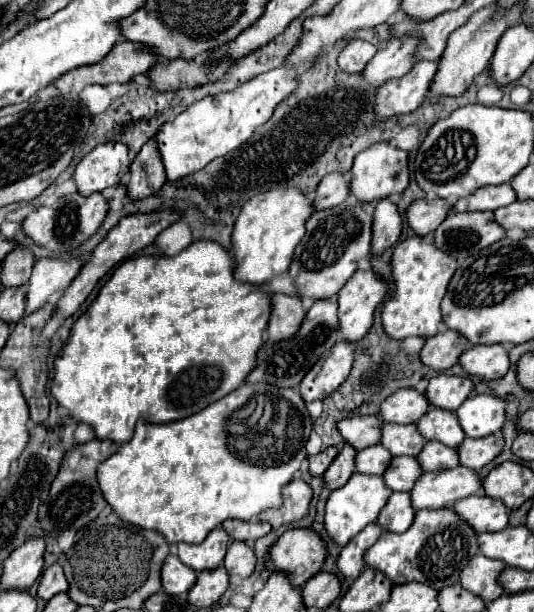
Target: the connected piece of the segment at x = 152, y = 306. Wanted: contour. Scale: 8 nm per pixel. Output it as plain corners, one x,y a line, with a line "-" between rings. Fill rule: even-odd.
195,241
175,257
163,257
161,255
161,257
127,259
111,273
111,277
99,289
91,307
75,321
71,335
69,335
69,343
65,345
63,353
55,359
55,377
53,377
53,385
51,385
51,395
77,421
89,425
97,439
109,439
117,445
123,445
133,437
135,423
139,419
143,419
145,423
157,423
157,425
179,421
179,419
185,419
189,415
199,413
207,405
219,401
221,397
225,397
227,393
237,389
245,381
247,373
255,367
255,353
263,343
261,335
267,329
269,307
271,307
271,299
263,287
253,287
249,283
241,283
241,281
233,279
233,257
229,251
225,251
215,241

